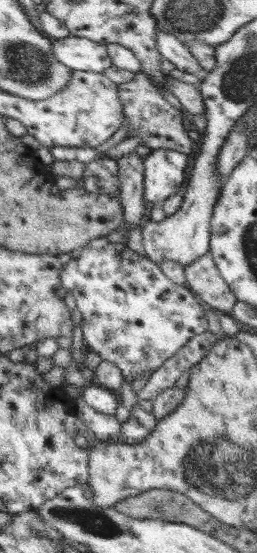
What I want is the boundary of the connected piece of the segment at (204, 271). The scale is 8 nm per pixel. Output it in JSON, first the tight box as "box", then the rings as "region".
{"box":[184,253,237,314],"region":[[[210,253],[186,265],[184,275],[190,291],[207,306],[220,314],[231,314],[237,303],[232,290],[224,281]]]}

